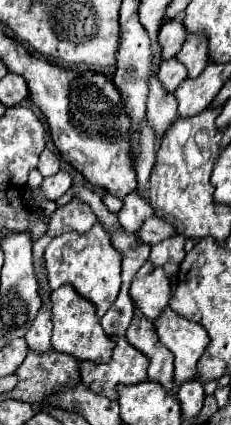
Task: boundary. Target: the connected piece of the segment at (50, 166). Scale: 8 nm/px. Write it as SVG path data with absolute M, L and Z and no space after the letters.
M44 148L42 154L40 154L40 164L38 164L38 172L42 176L50 176L50 174L56 174L60 170L60 160L54 156L52 150Z

